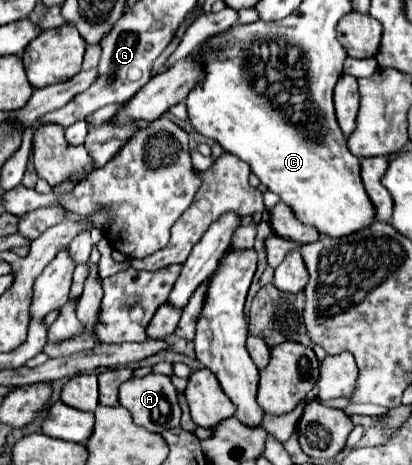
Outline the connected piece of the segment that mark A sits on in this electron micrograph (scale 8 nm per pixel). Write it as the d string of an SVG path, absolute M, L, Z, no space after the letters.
M148 374L144 378L130 378L120 386L120 404L128 408L132 414L134 424L150 430L162 432L166 428L176 428L180 424L180 406L176 400L176 388L172 386L168 376L162 374Z

